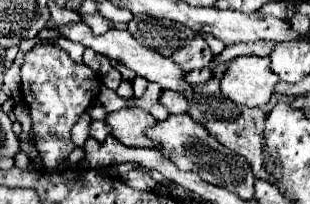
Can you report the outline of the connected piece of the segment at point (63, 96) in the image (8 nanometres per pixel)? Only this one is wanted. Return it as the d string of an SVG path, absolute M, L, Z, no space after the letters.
M43 44L25 54L25 62L21 66L21 96L31 112L35 146L47 170L59 170L63 158L75 148L71 142L71 128L95 100L99 88L99 76L89 66L73 62L59 46Z

